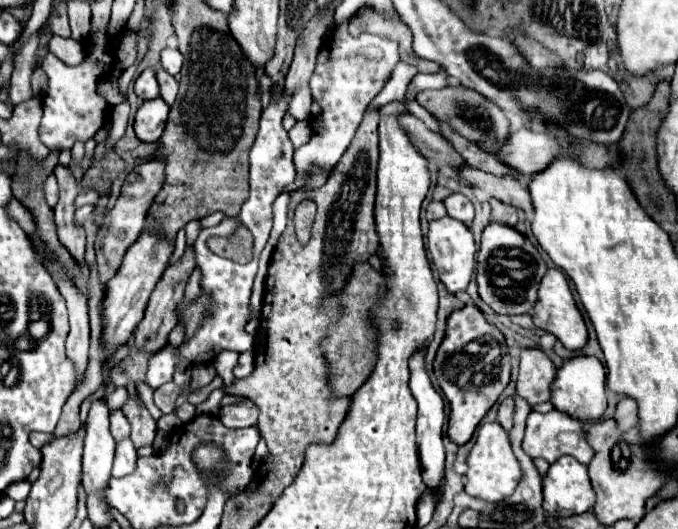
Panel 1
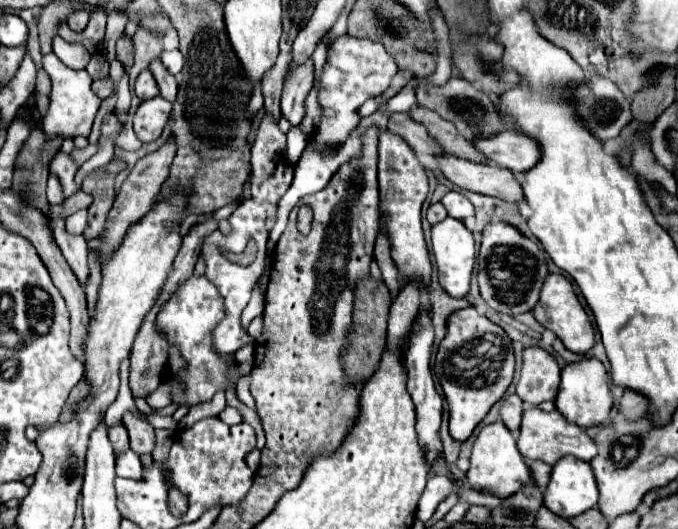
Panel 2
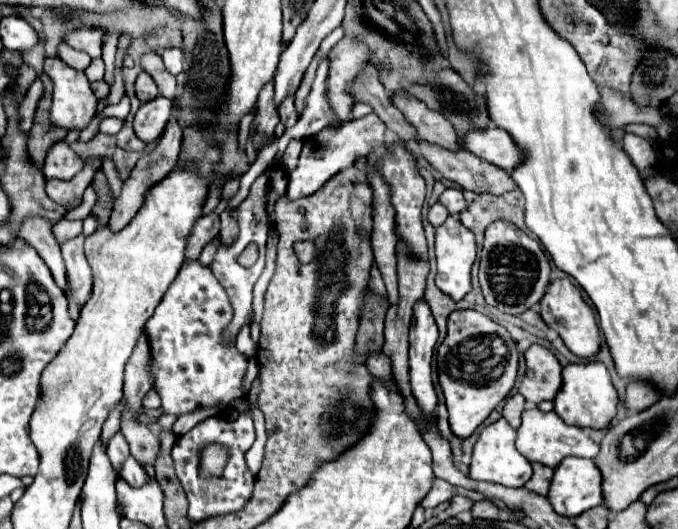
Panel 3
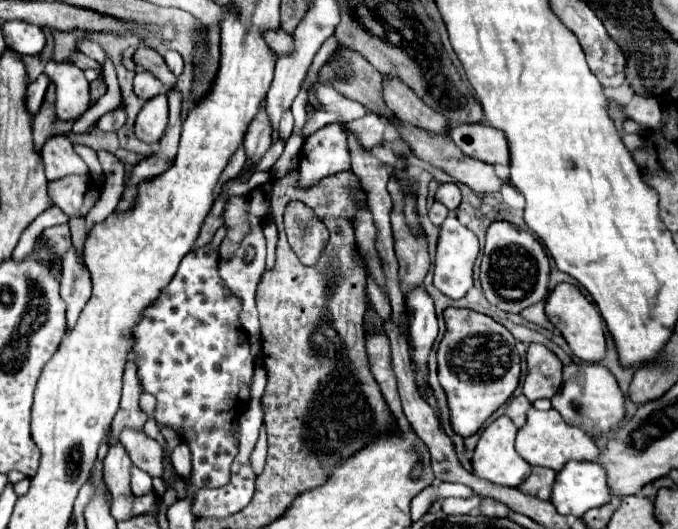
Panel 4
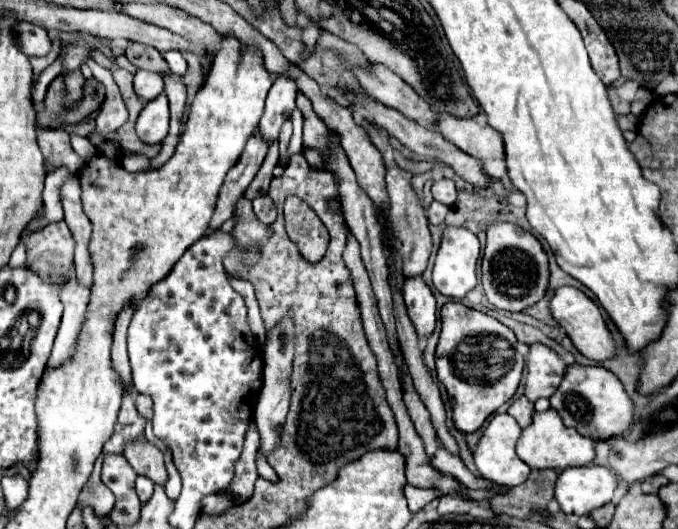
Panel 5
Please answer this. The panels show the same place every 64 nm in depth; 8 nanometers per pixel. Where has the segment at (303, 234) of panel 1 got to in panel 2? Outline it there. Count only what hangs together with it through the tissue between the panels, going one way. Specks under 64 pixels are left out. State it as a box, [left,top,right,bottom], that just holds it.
[298,206,312,234]

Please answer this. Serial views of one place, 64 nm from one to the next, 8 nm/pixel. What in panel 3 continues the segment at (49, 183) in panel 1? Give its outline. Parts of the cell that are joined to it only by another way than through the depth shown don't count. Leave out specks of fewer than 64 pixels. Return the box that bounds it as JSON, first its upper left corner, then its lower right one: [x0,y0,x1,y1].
[46,158,100,208]

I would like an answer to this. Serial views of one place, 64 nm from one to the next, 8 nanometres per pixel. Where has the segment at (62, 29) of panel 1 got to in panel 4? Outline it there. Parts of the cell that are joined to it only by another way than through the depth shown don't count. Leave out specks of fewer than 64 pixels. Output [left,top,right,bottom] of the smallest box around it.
[78,40,106,64]

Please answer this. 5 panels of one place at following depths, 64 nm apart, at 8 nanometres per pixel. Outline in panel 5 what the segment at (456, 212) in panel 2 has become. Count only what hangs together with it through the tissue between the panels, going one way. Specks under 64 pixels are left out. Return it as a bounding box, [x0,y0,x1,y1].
[432,178,456,206]

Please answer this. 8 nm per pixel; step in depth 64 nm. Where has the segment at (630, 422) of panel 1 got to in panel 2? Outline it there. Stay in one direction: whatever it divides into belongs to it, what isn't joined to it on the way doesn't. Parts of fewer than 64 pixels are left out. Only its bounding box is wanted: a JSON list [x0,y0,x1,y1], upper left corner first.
[620,390,648,420]

